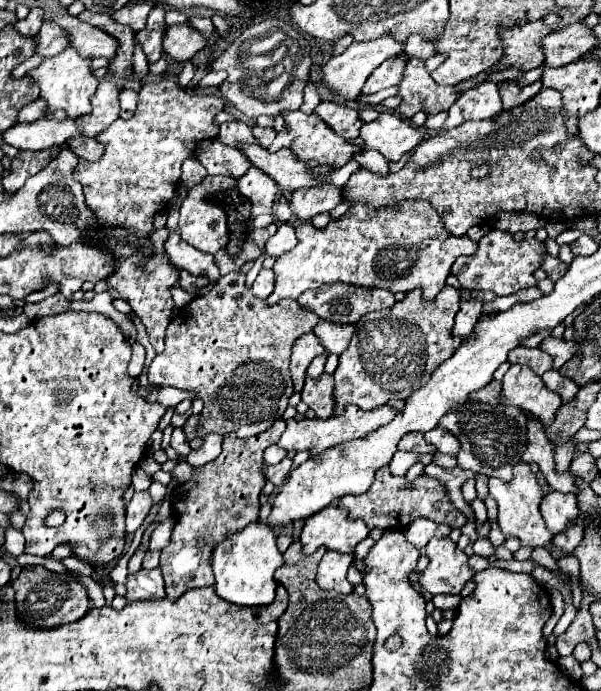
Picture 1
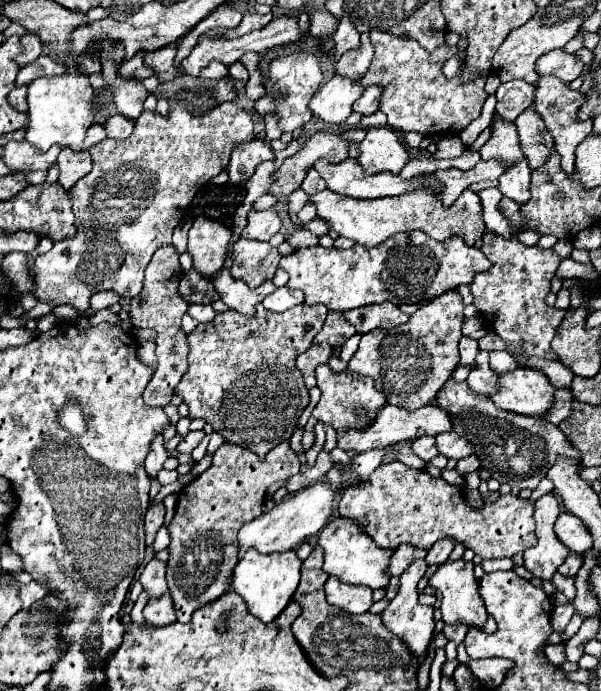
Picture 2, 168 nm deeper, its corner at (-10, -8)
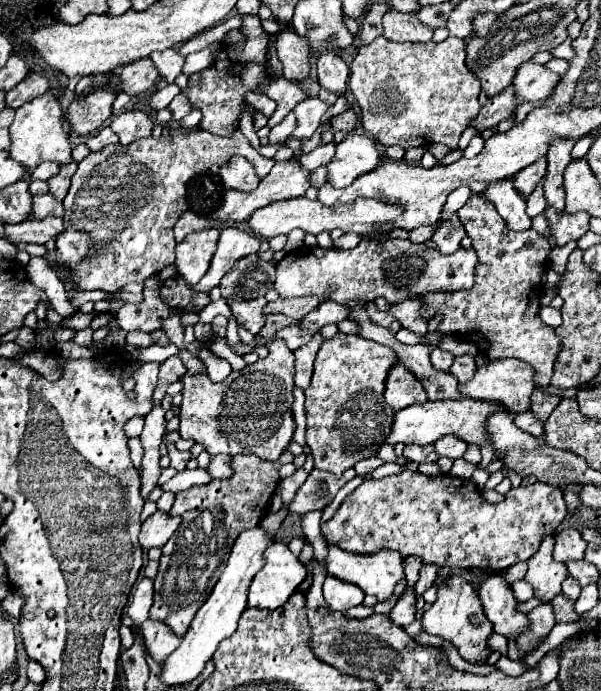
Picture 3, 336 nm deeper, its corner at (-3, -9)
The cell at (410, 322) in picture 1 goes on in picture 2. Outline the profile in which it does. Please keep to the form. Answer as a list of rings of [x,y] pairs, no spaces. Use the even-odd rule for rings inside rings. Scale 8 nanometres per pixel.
[[[449,290],[427,306],[421,306],[407,324],[389,332],[375,330],[363,334],[359,350],[349,360],[349,370],[373,378],[375,388],[387,396],[387,404],[407,410],[427,406],[459,364],[457,344],[463,336],[463,308],[461,296],[455,290]]]

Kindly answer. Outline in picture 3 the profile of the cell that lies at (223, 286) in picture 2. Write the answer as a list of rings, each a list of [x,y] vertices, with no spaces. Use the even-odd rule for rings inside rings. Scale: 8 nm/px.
[[[258,297],[258,299],[252,299],[252,301],[226,301],[228,307],[232,309],[232,315],[234,319],[246,327],[250,333],[258,335],[258,331],[262,329],[264,325],[264,313],[262,313],[262,307],[266,305],[266,299],[264,297]]]

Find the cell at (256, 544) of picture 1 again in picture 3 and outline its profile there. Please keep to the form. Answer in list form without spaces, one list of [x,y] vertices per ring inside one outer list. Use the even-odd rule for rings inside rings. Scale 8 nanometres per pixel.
[[[280,541],[270,545],[268,551],[270,555],[266,565],[256,573],[248,587],[248,607],[274,611],[282,607],[306,579],[306,567],[288,549],[288,545]]]

